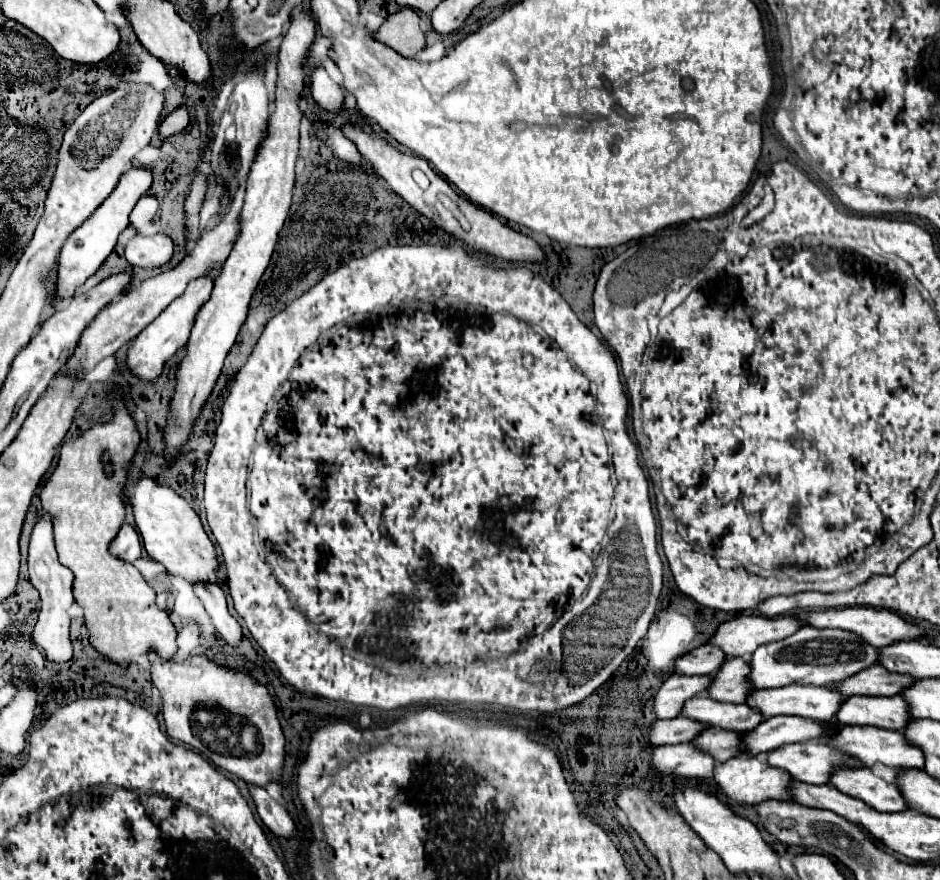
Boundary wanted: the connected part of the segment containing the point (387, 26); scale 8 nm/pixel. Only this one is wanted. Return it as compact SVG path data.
M401 9L389 15L383 25L373 31L373 39L403 57L413 57L425 47L425 33L419 27L419 15L413 9Z

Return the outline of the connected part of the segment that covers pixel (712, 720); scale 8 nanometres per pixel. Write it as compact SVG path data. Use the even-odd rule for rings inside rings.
M709 697L691 699L691 703L683 707L683 715L731 731L753 731L761 721L765 721L765 717L755 707L749 707L745 703L719 703Z

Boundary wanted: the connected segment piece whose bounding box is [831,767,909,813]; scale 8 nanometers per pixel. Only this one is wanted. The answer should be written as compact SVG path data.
M869 767L859 769L839 769L831 777L831 783L851 797L865 801L869 807L881 813L897 813L909 809L901 791L893 783L885 783L881 777L875 777Z

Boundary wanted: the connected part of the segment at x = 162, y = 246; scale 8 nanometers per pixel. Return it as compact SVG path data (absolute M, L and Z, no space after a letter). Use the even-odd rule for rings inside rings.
M167 233L135 235L125 249L125 257L131 265L143 269L155 269L169 263L173 255L173 241Z

